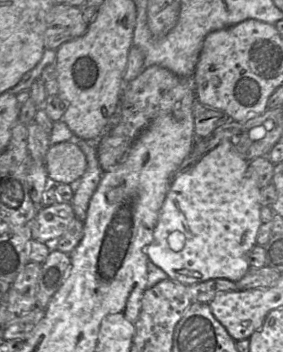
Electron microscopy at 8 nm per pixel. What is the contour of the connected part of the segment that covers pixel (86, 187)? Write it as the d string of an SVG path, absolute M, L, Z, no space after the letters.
M77 138L76 143L86 156L87 169L84 175L77 181L76 185L73 186L74 196L71 204L75 217L84 222L89 202L95 193L104 172L97 160L96 140L82 140Z

